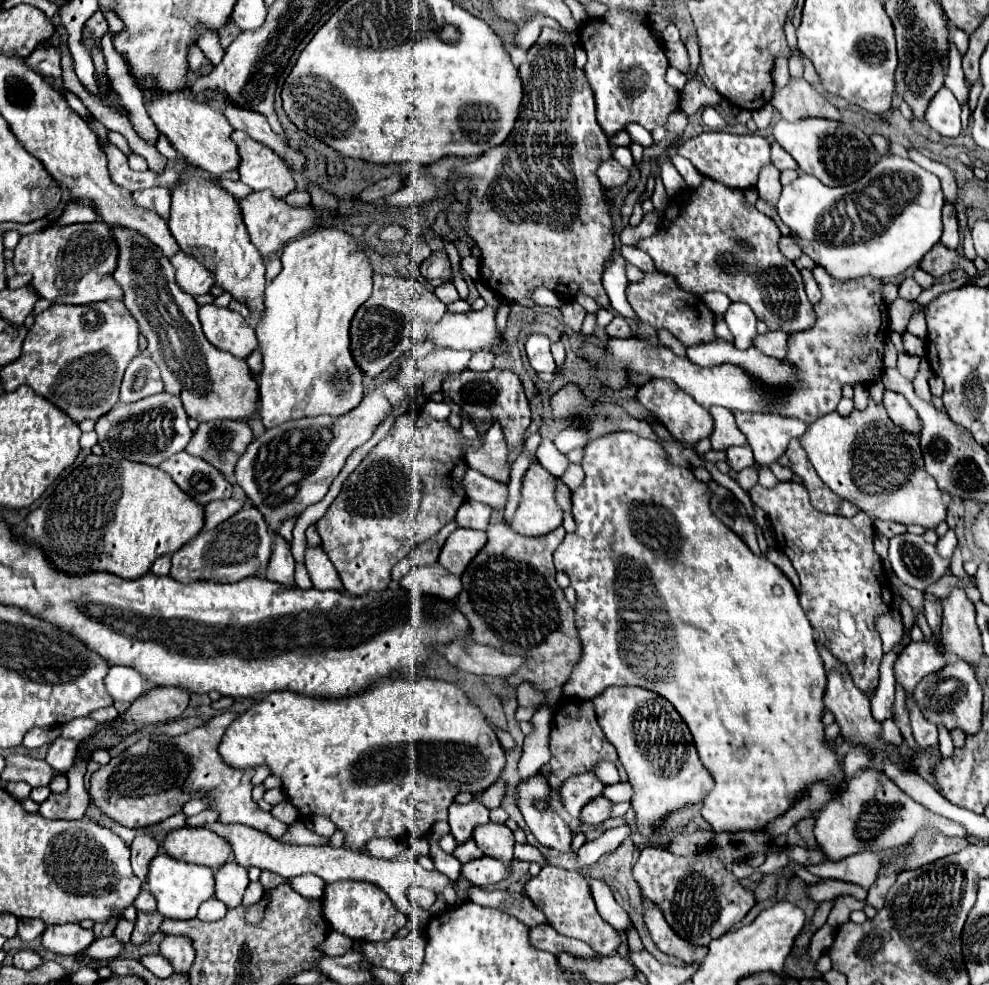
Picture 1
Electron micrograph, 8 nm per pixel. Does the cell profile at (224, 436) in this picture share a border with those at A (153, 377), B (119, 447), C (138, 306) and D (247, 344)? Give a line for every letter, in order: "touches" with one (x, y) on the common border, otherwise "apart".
A: apart
B: touches (188, 442)
C: touches (223, 418)
D: apart

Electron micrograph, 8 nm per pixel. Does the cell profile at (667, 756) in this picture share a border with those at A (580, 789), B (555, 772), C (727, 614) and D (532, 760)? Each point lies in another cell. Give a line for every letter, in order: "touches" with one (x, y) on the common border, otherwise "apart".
A: apart
B: touches (602, 730)
C: touches (682, 719)
D: apart

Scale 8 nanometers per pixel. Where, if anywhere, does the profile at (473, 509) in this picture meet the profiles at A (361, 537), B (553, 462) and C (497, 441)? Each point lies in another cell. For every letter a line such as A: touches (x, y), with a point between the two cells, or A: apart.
A: touches (459, 507)
B: apart
C: apart

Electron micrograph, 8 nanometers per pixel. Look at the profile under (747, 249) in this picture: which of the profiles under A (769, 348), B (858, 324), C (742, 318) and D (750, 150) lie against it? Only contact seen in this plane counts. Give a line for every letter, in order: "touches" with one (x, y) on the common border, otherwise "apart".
A: touches (780, 330)
B: touches (814, 322)
C: touches (749, 306)
D: touches (723, 185)

